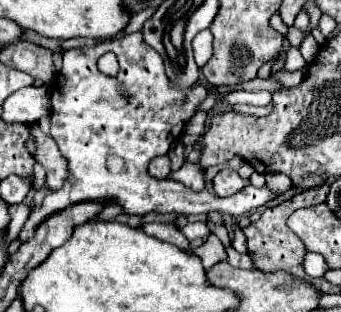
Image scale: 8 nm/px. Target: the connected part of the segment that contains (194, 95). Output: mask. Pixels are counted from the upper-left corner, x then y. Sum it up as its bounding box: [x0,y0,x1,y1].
[17,32,281,244]

